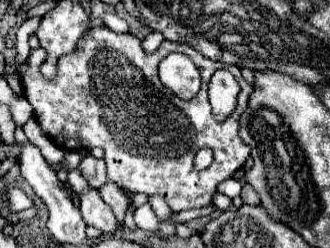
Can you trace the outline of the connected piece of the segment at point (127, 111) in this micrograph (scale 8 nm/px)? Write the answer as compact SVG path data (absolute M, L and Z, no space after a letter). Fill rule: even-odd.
M95 25L89 27L79 39L77 47L73 53L63 55L57 61L57 75L53 79L45 79L41 73L41 63L47 57L47 51L43 47L37 47L31 51L27 59L27 71L21 75L23 83L23 95L33 107L33 113L37 117L37 123L41 125L41 131L57 145L65 147L67 151L77 151L79 147L83 149L93 149L101 147L105 151L105 163L107 163L107 179L115 181L119 187L131 193L143 193L143 195L161 195L171 211L179 213L185 209L195 209L195 207L207 207L213 201L213 195L217 191L217 185L225 179L229 179L237 169L241 169L249 157L249 147L239 139L239 119L243 111L247 109L249 95L253 87L241 77L239 67L227 69L233 73L237 79L241 93L239 93L239 103L235 113L225 119L217 121L211 113L211 105L207 99L207 85L215 69L225 69L223 63L219 61L209 61L195 49L191 49L187 43L171 43L163 41L161 47L155 53L145 53L139 39L131 33L115 33L105 25ZM171 51L183 51L191 57L195 67L199 67L201 73L201 91L189 99L183 101L179 99L171 89L167 89L159 77L157 77L157 65L159 61L171 53ZM201 147L211 147L213 149L213 165L205 171L197 171L193 167L195 153Z

